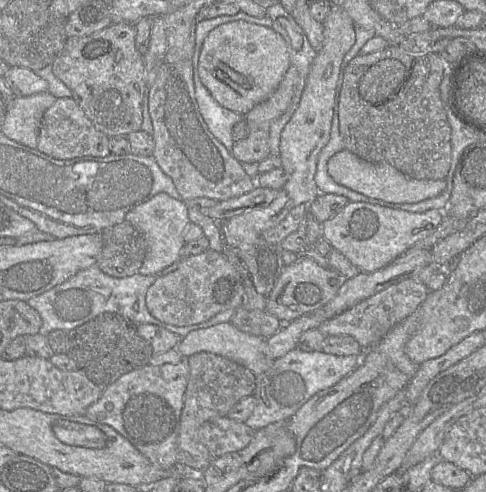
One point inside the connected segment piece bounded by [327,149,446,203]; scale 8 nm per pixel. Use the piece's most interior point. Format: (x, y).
(381, 180)

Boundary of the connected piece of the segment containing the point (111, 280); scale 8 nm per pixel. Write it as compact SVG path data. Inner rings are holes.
M92 265L78 271L67 281L29 299L27 303L40 314L42 332L45 334L53 330L70 331L102 313L116 313L136 325L140 323L155 324L180 337L184 337L196 329L231 322L231 317L235 311L232 309L217 313L205 322L189 326L174 326L156 319L151 315L145 303L146 292L156 279L157 275L143 275L140 273L116 278L101 271L97 265Z

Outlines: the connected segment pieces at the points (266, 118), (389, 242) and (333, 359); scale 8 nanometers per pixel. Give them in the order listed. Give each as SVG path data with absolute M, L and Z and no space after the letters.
M290 65L277 89L244 115L247 136L233 143L231 154L236 160L259 163L270 155L270 125L290 106L298 81L298 70Z
M349 201L336 216L322 223L322 232L333 249L346 256L361 272L374 272L384 268L433 233L442 222L444 214L438 209L416 213Z
M298 348L290 350L256 376L253 393L256 406L245 423L258 431L269 424L287 421L317 392L335 385L350 374L359 365L361 357L362 355L337 356L323 351L304 352Z

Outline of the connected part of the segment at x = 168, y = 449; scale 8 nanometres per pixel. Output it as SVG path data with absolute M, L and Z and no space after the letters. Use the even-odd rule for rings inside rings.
M185 360L178 364L148 364L104 387L100 398L87 408L85 416L112 427L155 467L173 468L177 465L180 415L188 377L189 368Z

